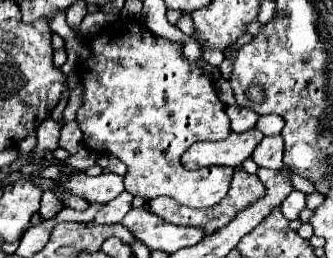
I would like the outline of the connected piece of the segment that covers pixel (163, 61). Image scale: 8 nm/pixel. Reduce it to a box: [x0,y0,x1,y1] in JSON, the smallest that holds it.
[76,28,232,208]

